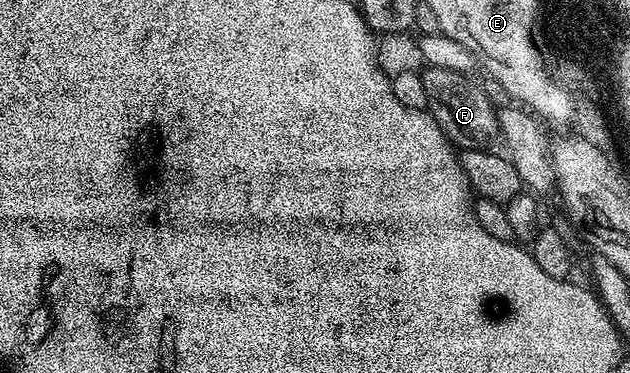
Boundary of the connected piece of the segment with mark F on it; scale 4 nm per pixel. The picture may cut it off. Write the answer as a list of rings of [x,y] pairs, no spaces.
[[[426,66],[421,69],[420,75],[428,97],[425,111],[430,113],[431,118],[440,126],[440,130],[459,149],[489,145],[489,140],[499,135],[498,109],[486,96],[485,87],[478,85],[477,88],[470,81],[469,75],[450,69]]]

